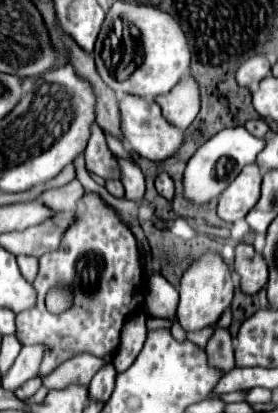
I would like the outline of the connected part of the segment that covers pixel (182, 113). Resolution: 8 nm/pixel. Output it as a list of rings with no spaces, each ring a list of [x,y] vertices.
[[[187,75],[183,81],[177,83],[177,87],[173,87],[173,91],[159,95],[157,103],[165,119],[169,119],[169,123],[185,131],[193,123],[201,107],[197,81],[191,75]]]

